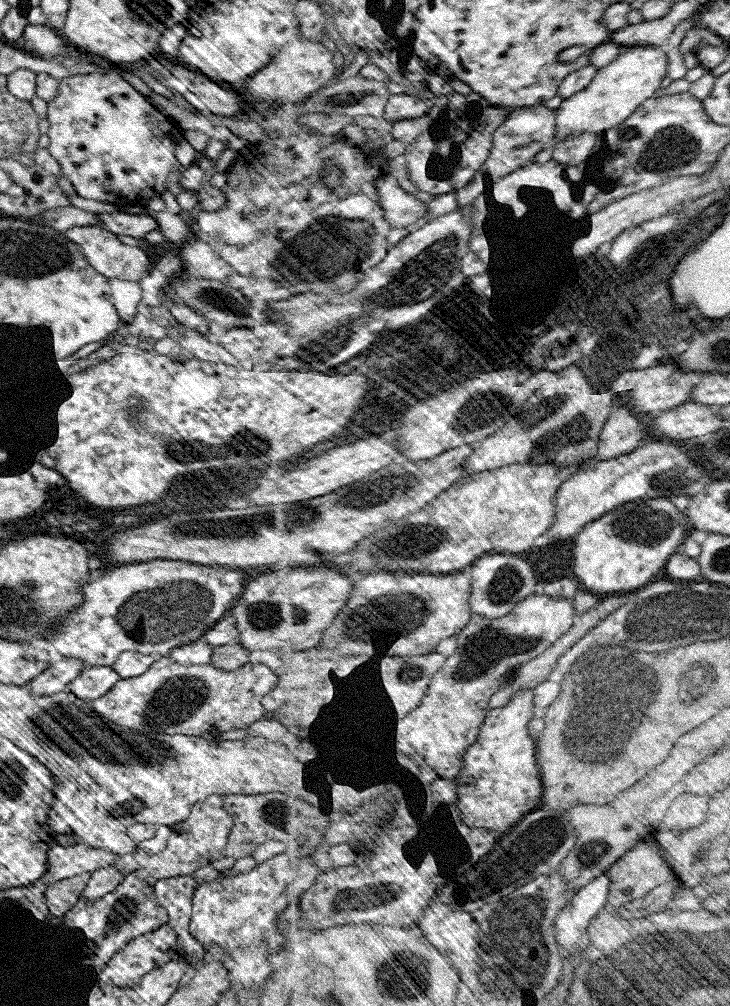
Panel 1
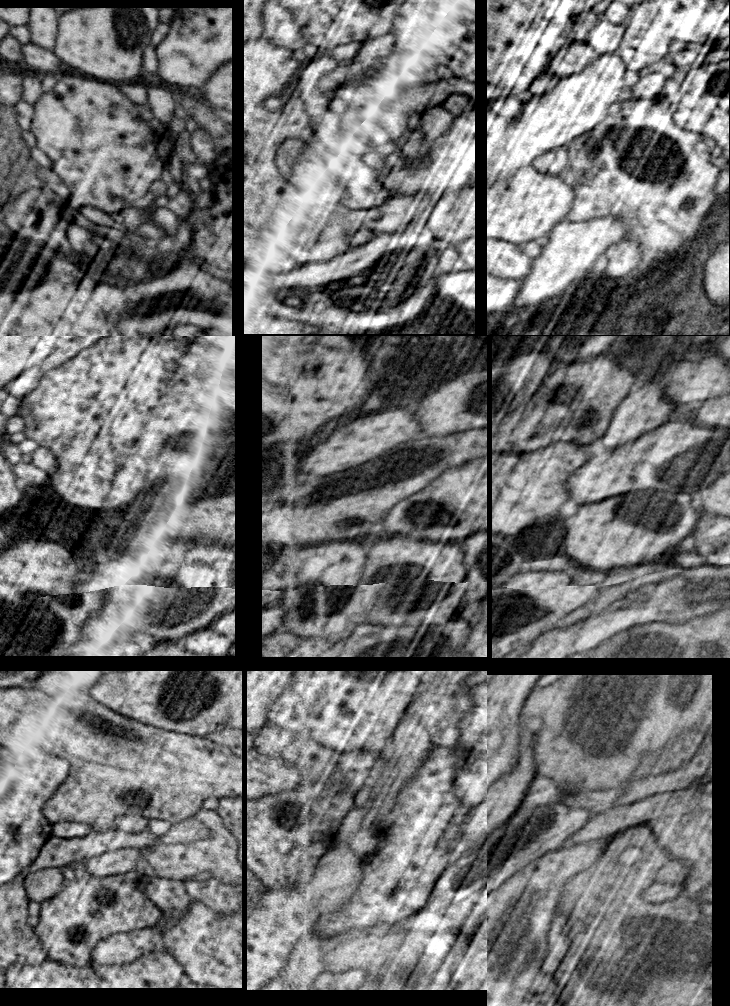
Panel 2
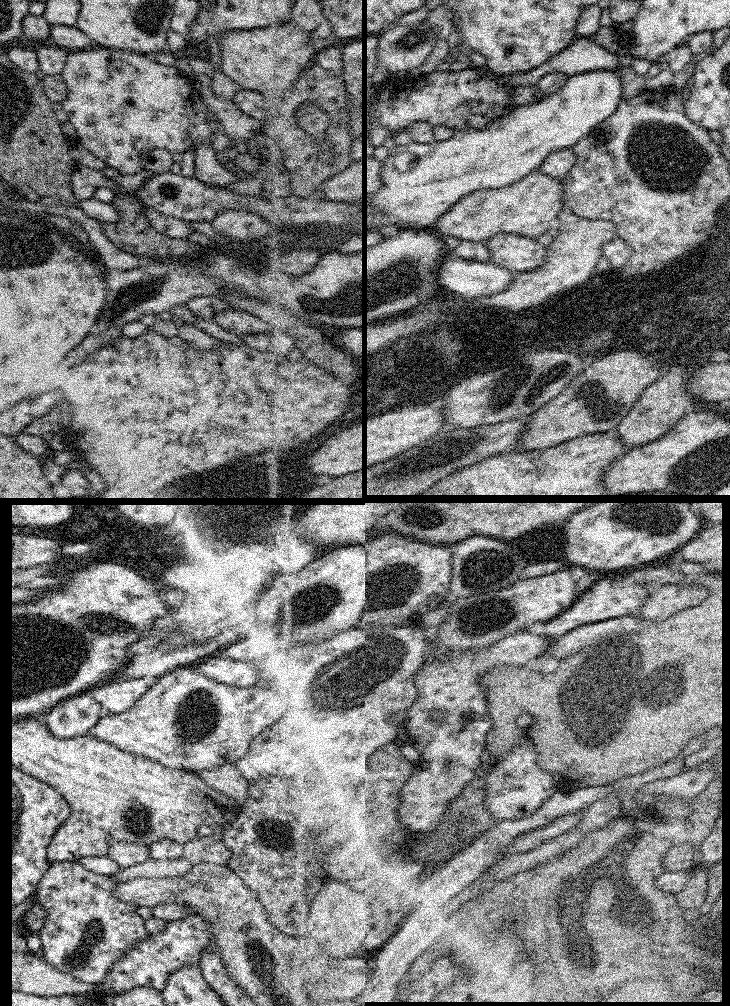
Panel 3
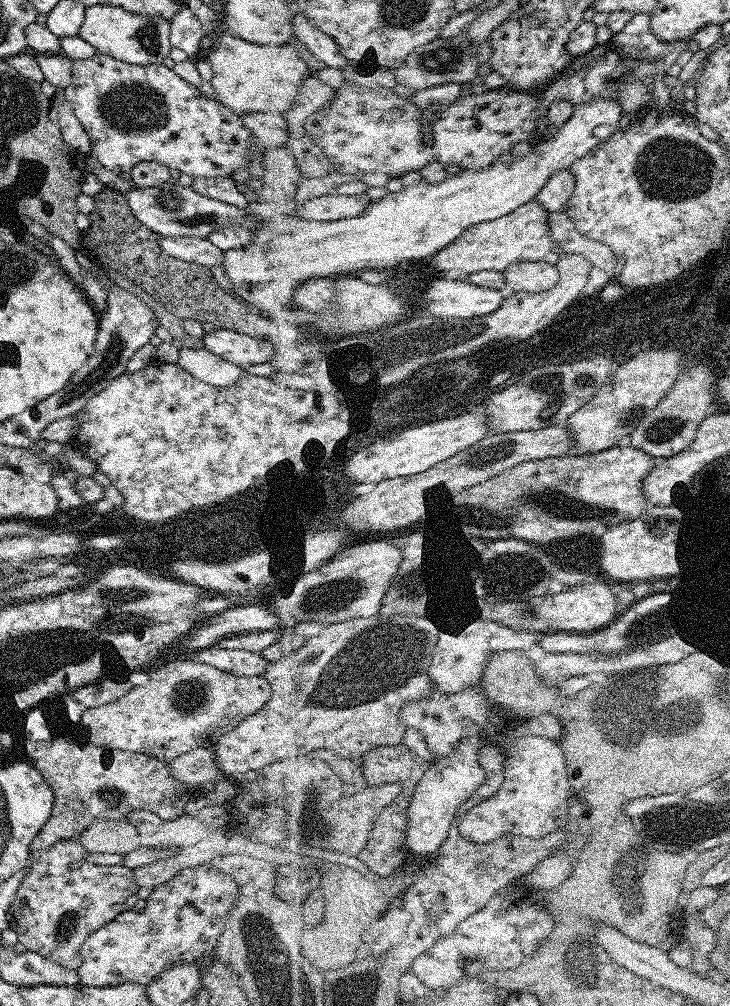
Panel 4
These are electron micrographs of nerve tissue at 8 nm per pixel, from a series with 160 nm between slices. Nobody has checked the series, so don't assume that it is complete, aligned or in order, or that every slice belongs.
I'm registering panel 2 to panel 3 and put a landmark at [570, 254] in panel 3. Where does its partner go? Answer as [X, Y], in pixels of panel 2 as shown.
[562, 263]

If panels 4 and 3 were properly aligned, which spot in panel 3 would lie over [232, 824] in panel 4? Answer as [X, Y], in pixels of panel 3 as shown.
[238, 850]

